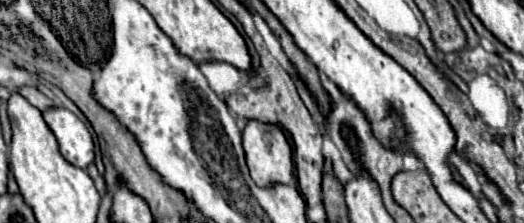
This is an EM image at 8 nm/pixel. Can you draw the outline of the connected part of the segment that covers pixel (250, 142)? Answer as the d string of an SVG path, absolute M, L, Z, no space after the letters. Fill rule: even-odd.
M252 120L252 122L246 122L242 128L242 142L244 142L244 152L246 152L250 176L258 186L270 188L274 184L290 184L294 180L292 148L290 148L282 130L278 130L276 126Z

